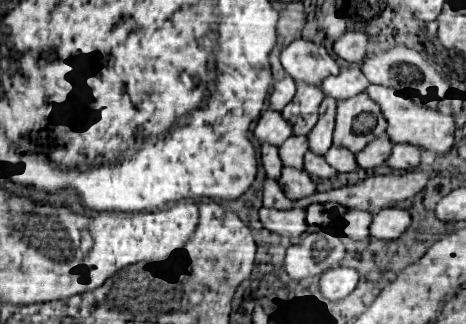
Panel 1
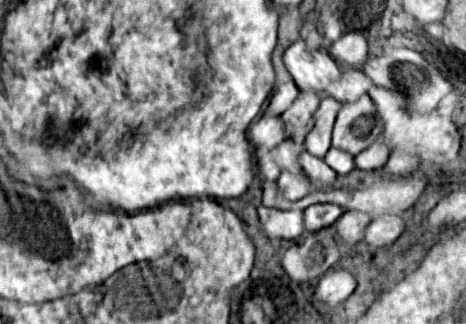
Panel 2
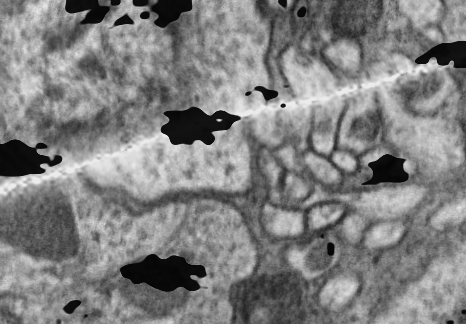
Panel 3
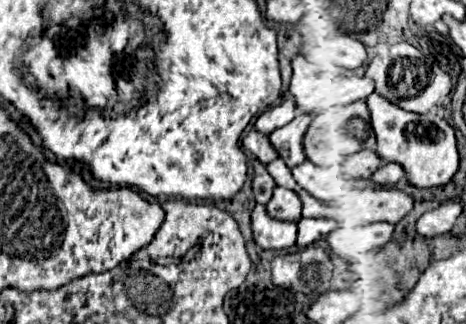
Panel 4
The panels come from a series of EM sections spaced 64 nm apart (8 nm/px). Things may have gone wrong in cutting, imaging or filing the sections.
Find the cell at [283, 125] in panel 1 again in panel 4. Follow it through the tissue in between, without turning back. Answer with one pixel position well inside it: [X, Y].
[257, 143]

